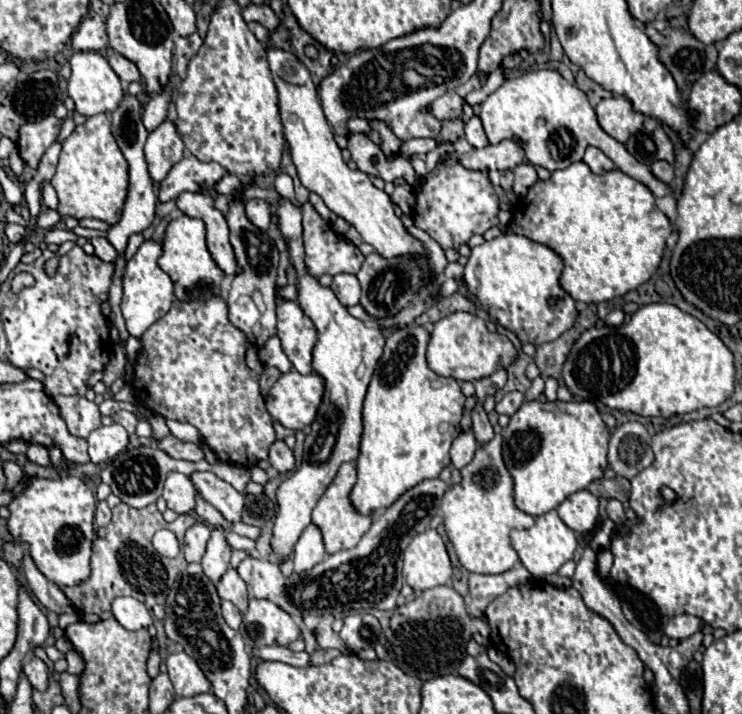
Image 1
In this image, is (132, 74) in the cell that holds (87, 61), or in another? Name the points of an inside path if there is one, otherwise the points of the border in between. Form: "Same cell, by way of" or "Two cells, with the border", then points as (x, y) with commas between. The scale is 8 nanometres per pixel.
Two cells, with the border (106, 54), (108, 64), (116, 72), (123, 85), (126, 86)

